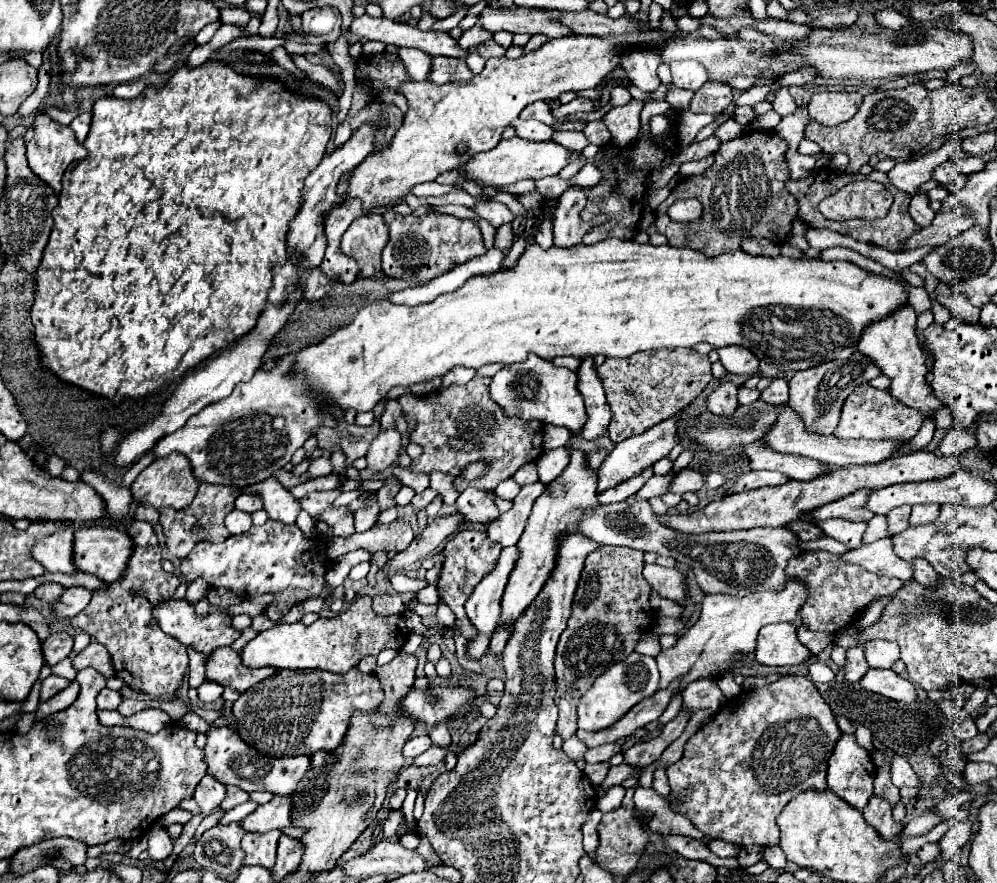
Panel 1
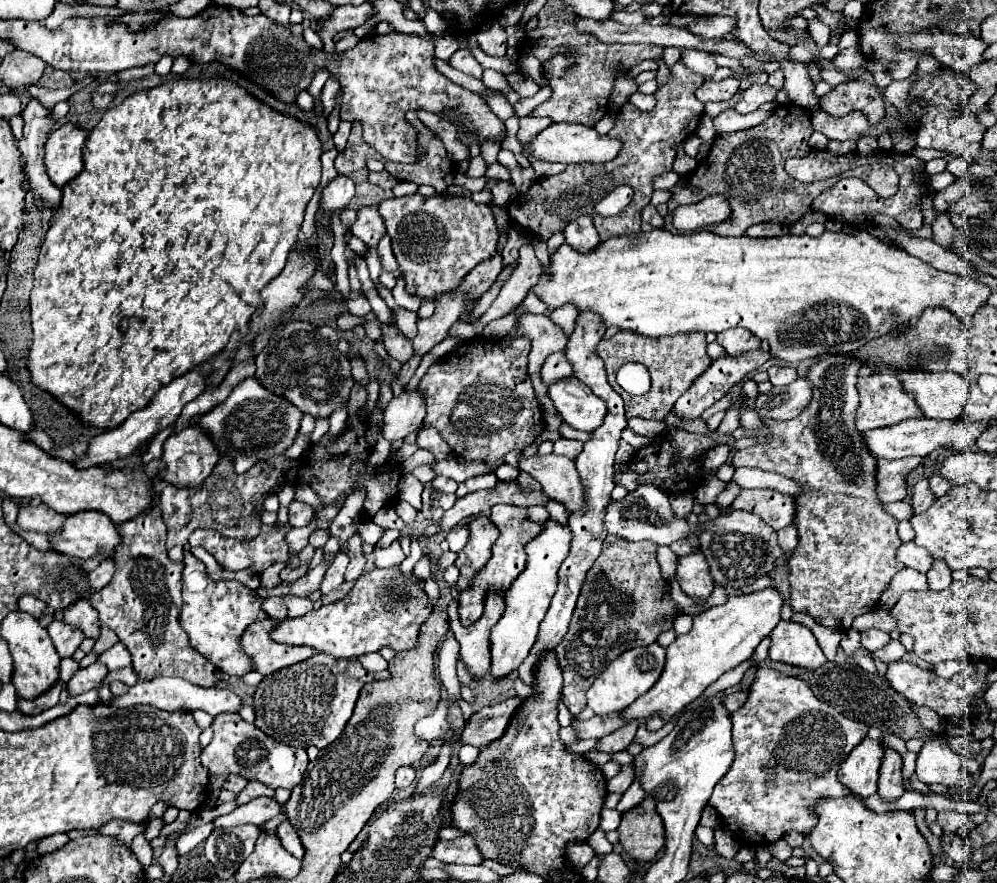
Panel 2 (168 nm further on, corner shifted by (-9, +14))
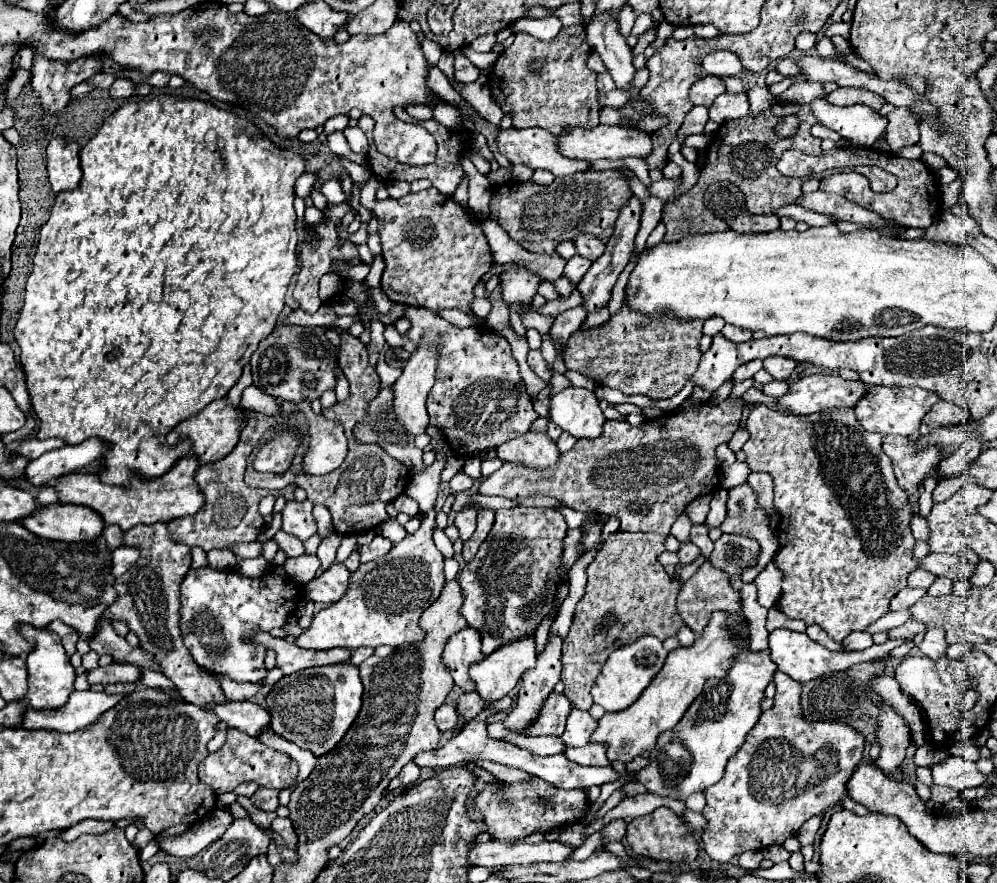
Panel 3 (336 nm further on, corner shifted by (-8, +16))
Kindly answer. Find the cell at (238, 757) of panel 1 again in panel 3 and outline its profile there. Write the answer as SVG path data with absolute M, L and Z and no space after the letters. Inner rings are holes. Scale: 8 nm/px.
M234 728L228 730L226 744L216 754L206 756L198 770L200 782L210 786L216 794L232 792L242 782L256 782L258 786L278 788L278 790L292 788L296 774L298 774L298 766L294 760L290 760L290 756L276 752L266 744L262 744L260 740L252 740L252 736L244 736L244 732L236 732Z

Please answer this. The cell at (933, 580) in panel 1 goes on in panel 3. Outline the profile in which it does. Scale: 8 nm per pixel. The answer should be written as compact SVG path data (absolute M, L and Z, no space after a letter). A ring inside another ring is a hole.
M936 578L934 584L928 588L930 596L946 596L952 592L952 580L948 578Z

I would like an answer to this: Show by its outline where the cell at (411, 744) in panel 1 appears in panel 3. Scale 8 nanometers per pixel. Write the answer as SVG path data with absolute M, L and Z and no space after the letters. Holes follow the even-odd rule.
M442 704L442 706L436 710L436 714L434 714L434 722L436 722L436 726L438 726L440 732L454 730L454 728L456 728L456 722L458 722L458 716L456 716L454 706Z

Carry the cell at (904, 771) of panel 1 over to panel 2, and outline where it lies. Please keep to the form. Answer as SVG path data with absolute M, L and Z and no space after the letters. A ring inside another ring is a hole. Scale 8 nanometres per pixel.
M943 740L927 742L921 748L917 754L917 778L925 784L939 782L949 788L967 788L971 784L961 758Z

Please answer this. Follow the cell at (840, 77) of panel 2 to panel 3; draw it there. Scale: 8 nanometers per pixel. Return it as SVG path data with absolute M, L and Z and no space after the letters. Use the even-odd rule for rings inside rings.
M796 82L786 92L782 92L776 100L792 102L792 104L808 104L808 102L824 98L824 96L826 96L826 92L820 82Z

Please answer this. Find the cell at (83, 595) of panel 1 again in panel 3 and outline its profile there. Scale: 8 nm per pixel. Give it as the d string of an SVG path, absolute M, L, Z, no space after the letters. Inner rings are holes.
M120 546L114 550L114 564L112 564L112 574L114 576L122 576L132 564L136 564L136 560L140 558L140 550L138 548L130 548L130 546Z

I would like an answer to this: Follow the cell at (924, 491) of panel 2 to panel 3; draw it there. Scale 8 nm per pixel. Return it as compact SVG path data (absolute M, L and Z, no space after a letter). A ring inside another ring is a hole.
M962 472L962 474L956 476L956 478L940 480L940 482L936 484L936 488L934 488L932 498L934 498L934 502L944 502L944 500L948 500L954 492L958 492L962 486L968 486L968 484L974 484L974 482L976 482L976 480L974 480L972 476L968 476L966 472Z

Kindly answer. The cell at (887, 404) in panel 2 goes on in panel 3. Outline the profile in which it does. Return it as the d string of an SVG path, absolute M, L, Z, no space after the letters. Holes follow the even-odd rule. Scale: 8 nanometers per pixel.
M870 386L870 392L860 404L856 404L854 412L858 422L868 432L878 434L900 434L900 436L914 436L922 424L922 418L930 412L930 408L940 402L940 396L936 392L910 386L910 388L884 388L884 386Z

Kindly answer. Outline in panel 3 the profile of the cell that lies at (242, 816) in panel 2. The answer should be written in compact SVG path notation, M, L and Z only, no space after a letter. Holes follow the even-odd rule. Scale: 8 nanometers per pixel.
M216 808L210 816L206 816L204 820L198 820L188 832L180 834L180 836L154 836L154 842L160 846L160 850L164 850L170 856L180 856L180 858L188 858L188 856L196 856L200 850L208 848L212 842L216 842L228 828L228 824L232 824L232 814L226 810Z

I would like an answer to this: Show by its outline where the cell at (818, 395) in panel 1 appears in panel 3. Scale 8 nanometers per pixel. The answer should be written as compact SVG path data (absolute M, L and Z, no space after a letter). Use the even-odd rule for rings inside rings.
M758 404L748 420L746 420L746 428L750 432L750 440L744 444L744 452L746 452L746 464L750 466L750 470L760 470L760 472L768 472L774 480L774 506L778 508L780 514L780 522L776 526L778 538L780 538L780 550L774 556L774 564L776 568L782 572L782 594L778 600L778 610L784 612L788 618L796 618L802 620L806 626L810 624L818 624L822 626L828 636L832 636L836 642L842 642L850 632L854 630L866 630L866 626L870 626L872 622L876 622L878 618L882 618L888 610L890 610L890 600L908 586L908 574L914 572L918 568L912 550L914 550L914 536L910 532L910 518L914 514L906 492L898 486L894 470L892 470L892 462L890 458L884 454L882 450L882 436L880 434L870 434L864 428L860 428L860 424L856 422L854 416L854 408L832 408L828 412L818 412L818 414L810 414L810 416L784 416L776 410L766 408L764 404ZM850 514L860 514L862 520L854 522Z

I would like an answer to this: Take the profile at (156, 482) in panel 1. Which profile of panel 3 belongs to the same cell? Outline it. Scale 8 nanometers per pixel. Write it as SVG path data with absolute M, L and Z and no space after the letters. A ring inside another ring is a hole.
M220 398L220 400L210 402L196 416L184 420L178 428L174 428L174 432L170 432L166 436L166 440L168 440L168 444L176 444L180 438L192 440L192 452L196 454L200 464L208 464L208 462L216 462L224 456L228 456L228 452L234 450L234 446L238 444L238 438L240 438L242 422L244 422L242 406L234 406L228 402L228 398Z

